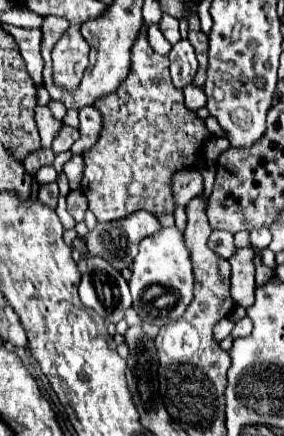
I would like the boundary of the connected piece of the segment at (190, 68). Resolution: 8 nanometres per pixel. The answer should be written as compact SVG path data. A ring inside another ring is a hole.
M181 39L179 43L173 45L171 53L169 53L169 61L171 61L171 79L175 87L185 87L193 81L195 73L197 73L197 59L195 59L195 49L189 43L189 39Z

